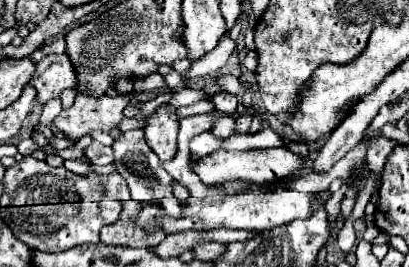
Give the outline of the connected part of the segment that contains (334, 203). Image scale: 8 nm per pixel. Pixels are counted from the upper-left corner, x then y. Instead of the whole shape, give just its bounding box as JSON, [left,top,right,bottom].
[326,183,346,225]

